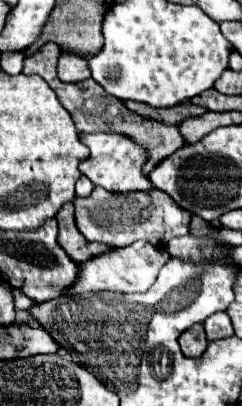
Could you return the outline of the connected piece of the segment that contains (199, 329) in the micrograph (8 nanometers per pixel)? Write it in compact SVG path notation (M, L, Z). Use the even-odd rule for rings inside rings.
M193 324L189 330L185 330L181 336L179 336L179 344L181 344L181 350L185 356L189 358L199 358L205 348L207 348L207 338L205 338L205 330L203 330L203 324Z

